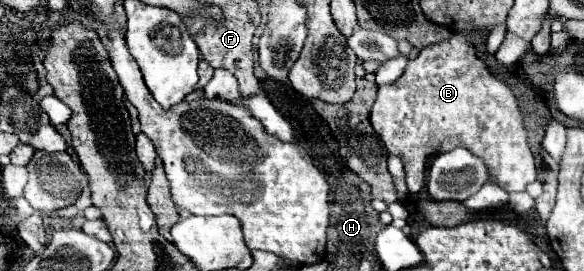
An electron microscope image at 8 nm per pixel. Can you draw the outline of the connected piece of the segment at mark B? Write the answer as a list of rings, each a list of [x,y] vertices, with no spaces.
[[[468,26],[460,32],[454,32],[448,40],[422,48],[414,60],[408,60],[408,66],[396,84],[384,84],[378,88],[378,98],[372,106],[370,122],[388,148],[388,154],[400,156],[406,170],[406,184],[410,194],[420,192],[424,186],[428,156],[442,154],[454,146],[462,146],[474,152],[474,156],[486,164],[488,176],[504,190],[526,190],[526,186],[536,180],[536,164],[528,146],[524,116],[518,108],[518,102],[512,90],[478,58],[472,44],[472,32],[474,28]]]

